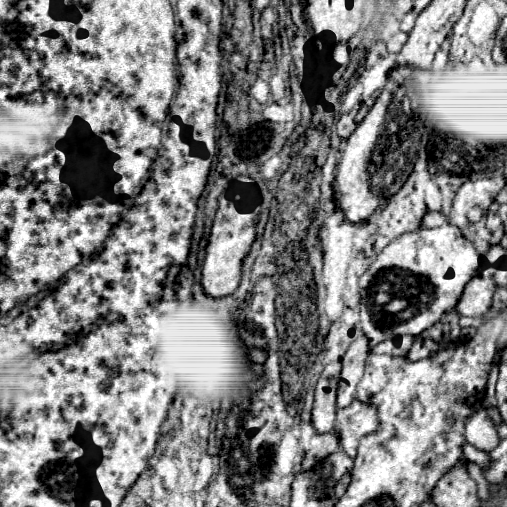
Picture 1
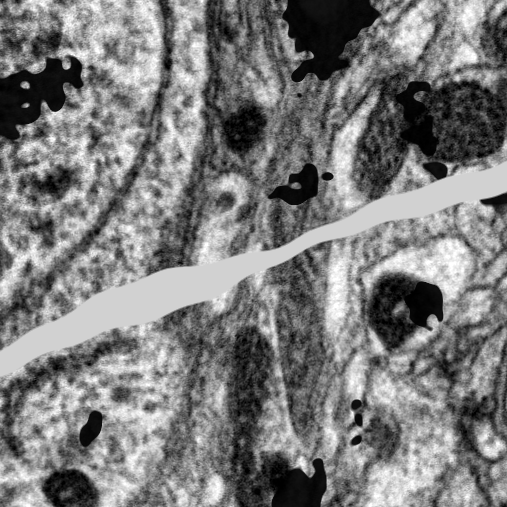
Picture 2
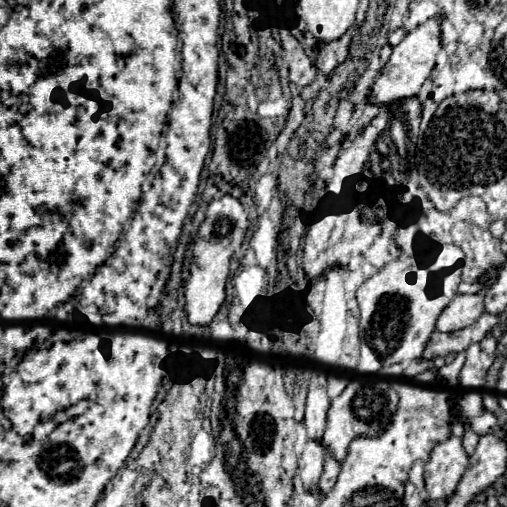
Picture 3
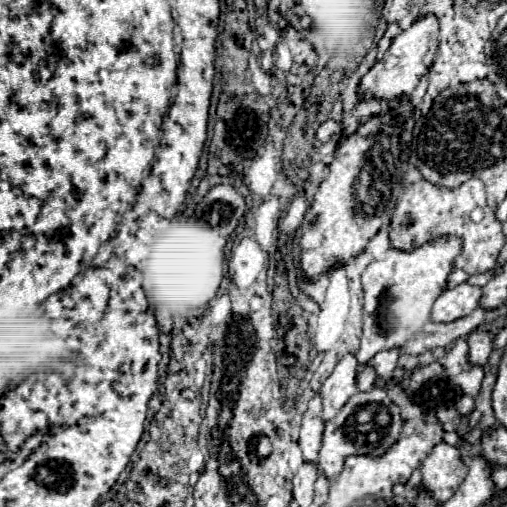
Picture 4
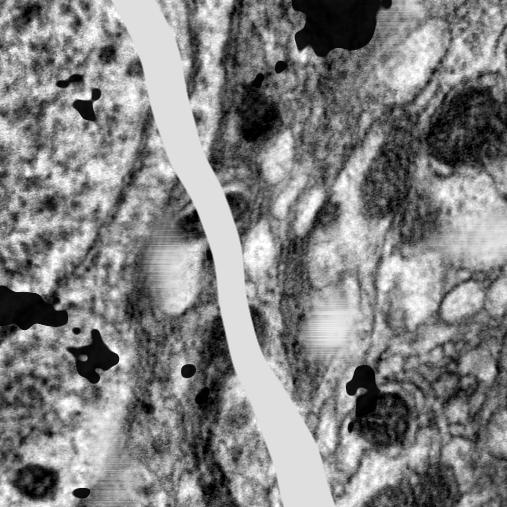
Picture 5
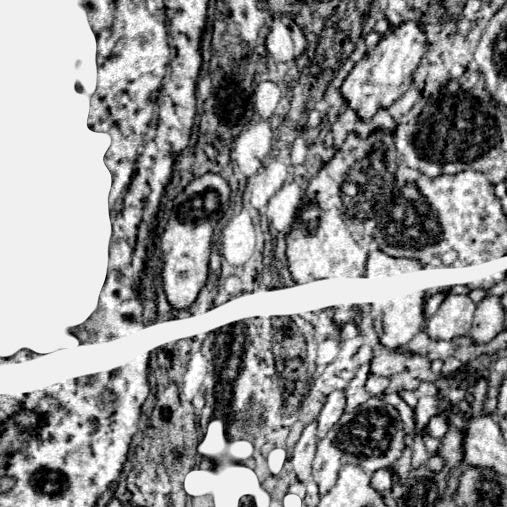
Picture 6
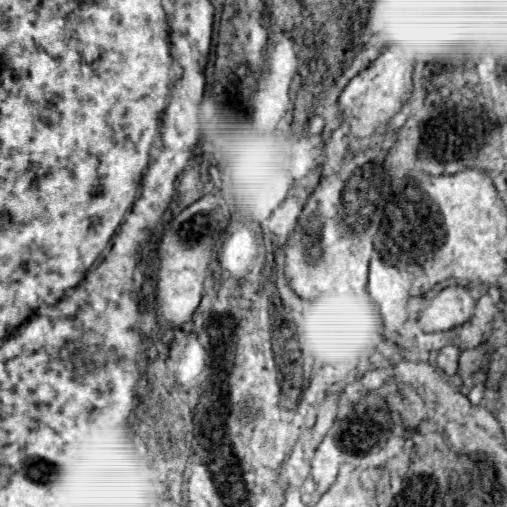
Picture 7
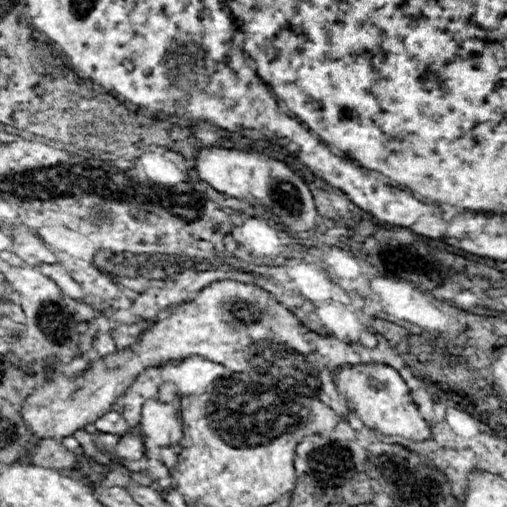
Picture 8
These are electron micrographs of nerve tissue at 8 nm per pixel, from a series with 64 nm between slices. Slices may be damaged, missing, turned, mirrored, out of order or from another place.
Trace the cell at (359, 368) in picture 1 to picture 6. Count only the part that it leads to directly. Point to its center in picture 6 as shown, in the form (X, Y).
(333, 411)

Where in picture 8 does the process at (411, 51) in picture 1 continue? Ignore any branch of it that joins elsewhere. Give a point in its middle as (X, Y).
(378, 397)

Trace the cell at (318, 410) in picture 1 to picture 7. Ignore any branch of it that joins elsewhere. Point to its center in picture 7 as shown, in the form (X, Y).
(294, 473)

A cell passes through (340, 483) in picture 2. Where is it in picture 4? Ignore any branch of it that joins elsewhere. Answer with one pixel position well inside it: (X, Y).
(303, 485)

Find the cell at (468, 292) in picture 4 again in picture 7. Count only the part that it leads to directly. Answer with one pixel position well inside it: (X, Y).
(452, 308)

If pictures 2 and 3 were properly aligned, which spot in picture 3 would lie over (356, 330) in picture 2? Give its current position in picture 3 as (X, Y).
(350, 349)

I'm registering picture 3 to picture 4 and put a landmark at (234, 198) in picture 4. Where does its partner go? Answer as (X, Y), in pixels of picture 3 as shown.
(233, 212)

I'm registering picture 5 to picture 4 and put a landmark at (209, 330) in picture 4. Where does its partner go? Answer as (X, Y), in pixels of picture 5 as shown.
(195, 337)

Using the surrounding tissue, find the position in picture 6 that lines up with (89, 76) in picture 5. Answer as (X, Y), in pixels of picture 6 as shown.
(101, 54)

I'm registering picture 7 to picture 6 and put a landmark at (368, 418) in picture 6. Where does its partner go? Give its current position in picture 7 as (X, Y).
(367, 413)

